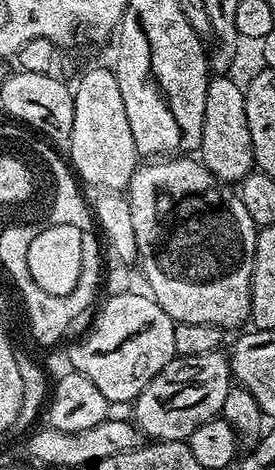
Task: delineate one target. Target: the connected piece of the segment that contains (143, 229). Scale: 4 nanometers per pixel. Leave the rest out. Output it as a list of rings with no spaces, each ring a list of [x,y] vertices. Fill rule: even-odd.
[[[179,154],[174,158],[159,158],[154,162],[140,163],[125,189],[125,195],[129,202],[129,214],[133,218],[133,238],[137,238],[137,264],[143,267],[143,276],[151,287],[150,295],[159,303],[161,310],[165,310],[165,314],[169,314],[169,318],[176,324],[197,322],[230,330],[237,327],[242,320],[246,321],[251,315],[251,275],[253,274],[257,226],[253,218],[249,218],[249,210],[245,210],[245,202],[241,202],[238,191],[224,181],[218,180],[198,159],[187,154]]]

